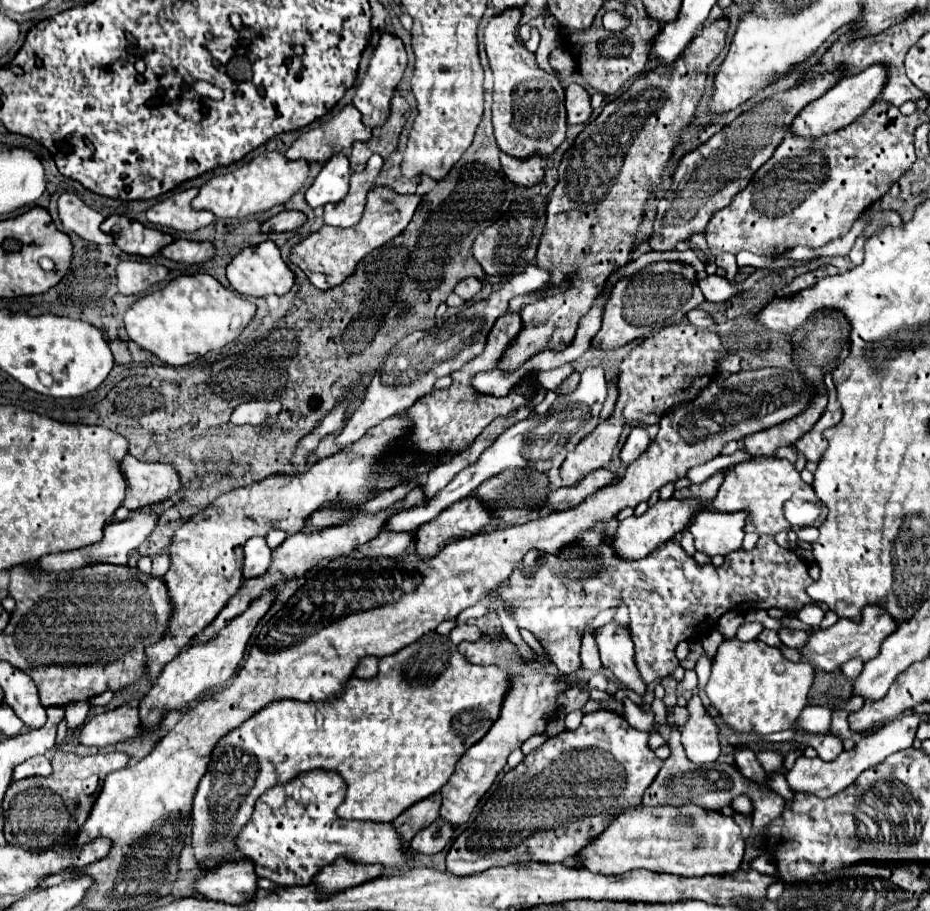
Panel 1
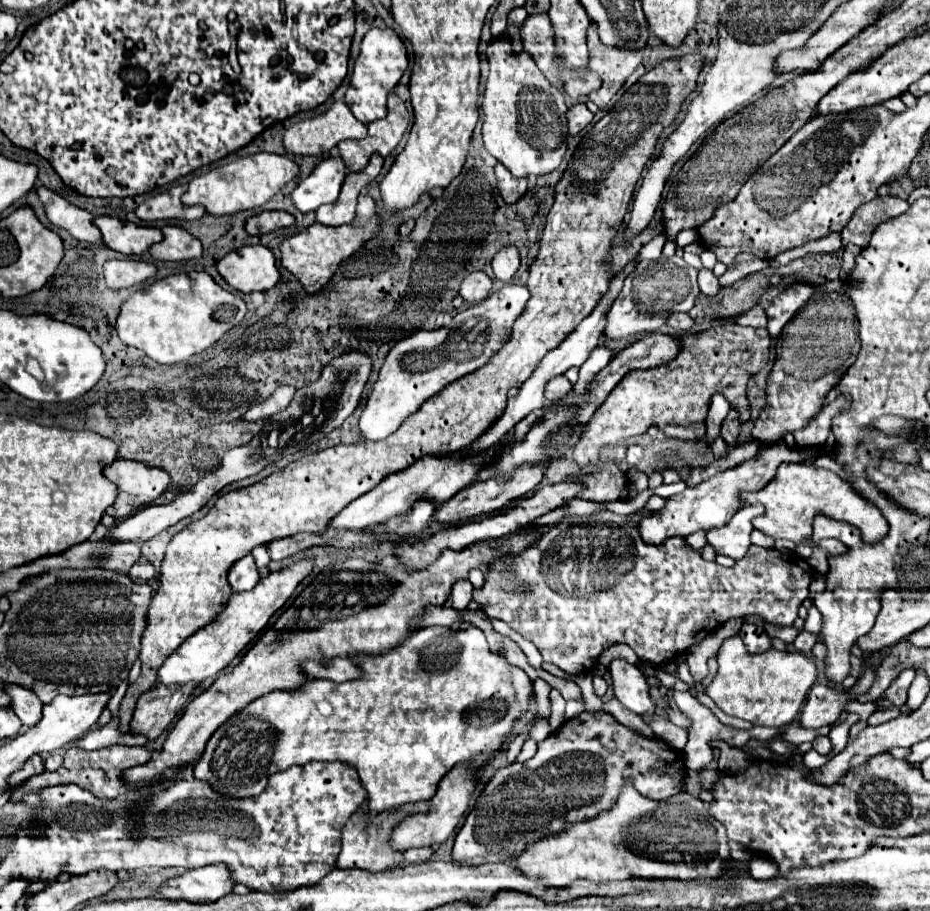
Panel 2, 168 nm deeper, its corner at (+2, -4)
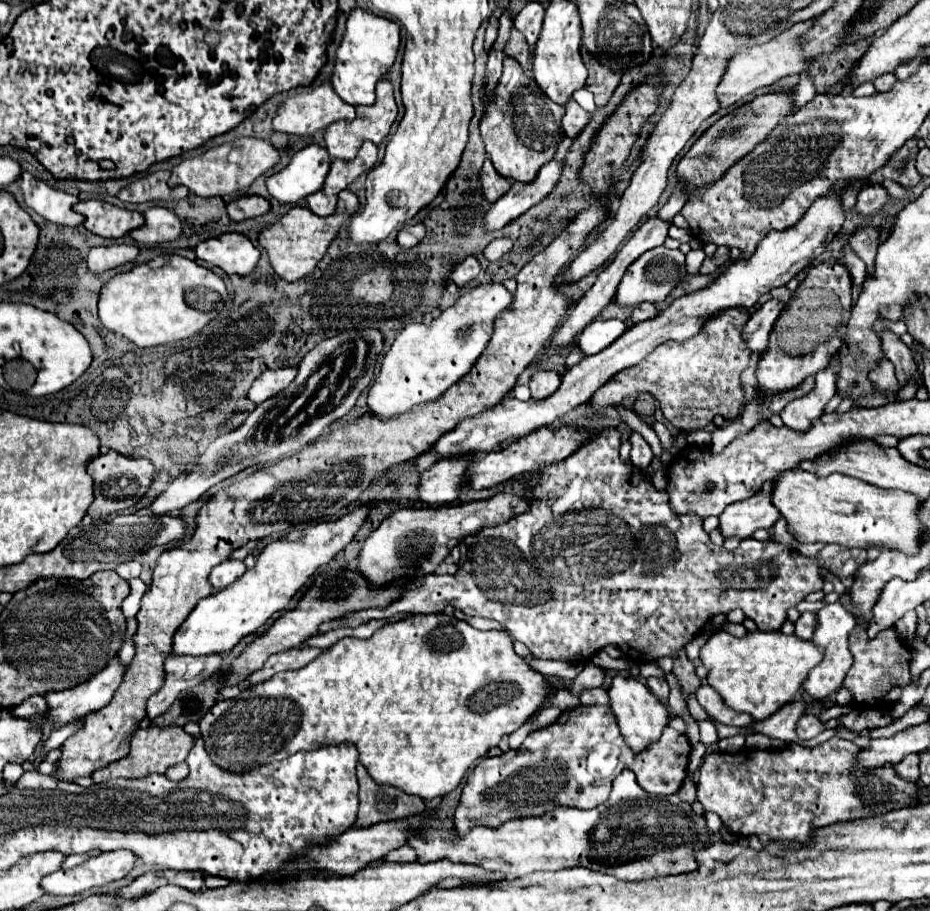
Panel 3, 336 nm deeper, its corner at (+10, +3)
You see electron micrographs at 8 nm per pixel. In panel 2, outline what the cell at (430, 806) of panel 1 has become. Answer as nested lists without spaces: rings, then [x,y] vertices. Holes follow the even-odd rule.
[[[419,801],[419,803],[399,805],[399,807],[391,809],[391,811],[383,811],[383,813],[377,813],[375,817],[371,817],[369,815],[369,807],[363,803],[361,809],[343,827],[343,849],[339,853],[337,867],[341,867],[341,869],[357,867],[357,869],[365,869],[365,871],[377,873],[377,871],[385,871],[385,869],[393,869],[393,867],[403,865],[403,853],[393,851],[389,847],[391,829],[393,829],[393,825],[397,825],[405,817],[415,815],[415,813],[425,813],[425,811],[427,811],[427,801]]]

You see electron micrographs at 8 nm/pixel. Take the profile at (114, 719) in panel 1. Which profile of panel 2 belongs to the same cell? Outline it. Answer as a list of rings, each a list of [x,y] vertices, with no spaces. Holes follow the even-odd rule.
[[[193,681],[185,685],[155,685],[149,693],[143,693],[139,697],[129,731],[133,735],[145,735],[149,741],[157,739],[181,713],[195,687],[197,683]]]

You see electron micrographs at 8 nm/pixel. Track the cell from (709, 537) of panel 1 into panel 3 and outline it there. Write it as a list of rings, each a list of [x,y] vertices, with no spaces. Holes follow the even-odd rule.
[[[765,482],[759,490],[759,494],[739,500],[723,514],[719,514],[719,532],[725,540],[729,538],[749,538],[759,528],[771,528],[775,520],[779,520],[779,512],[771,504],[771,482]]]

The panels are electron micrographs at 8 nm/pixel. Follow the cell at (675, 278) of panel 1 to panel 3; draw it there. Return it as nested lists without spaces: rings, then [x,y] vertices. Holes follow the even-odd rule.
[[[657,246],[653,250],[647,250],[645,254],[641,254],[625,272],[621,284],[617,286],[615,292],[615,302],[621,308],[635,308],[643,302],[665,302],[667,296],[671,294],[671,290],[687,276],[685,270],[685,254],[681,250],[669,250],[665,246]]]

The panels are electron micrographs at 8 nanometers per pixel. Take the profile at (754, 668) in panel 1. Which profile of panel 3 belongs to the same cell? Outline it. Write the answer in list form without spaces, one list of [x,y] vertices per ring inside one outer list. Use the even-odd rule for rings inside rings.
[[[725,630],[715,632],[701,648],[701,662],[709,670],[709,686],[721,694],[723,702],[737,712],[747,712],[755,722],[769,718],[783,704],[791,702],[805,682],[811,668],[821,662],[823,654],[813,642],[785,636],[781,632],[749,632],[745,638],[735,638]]]

